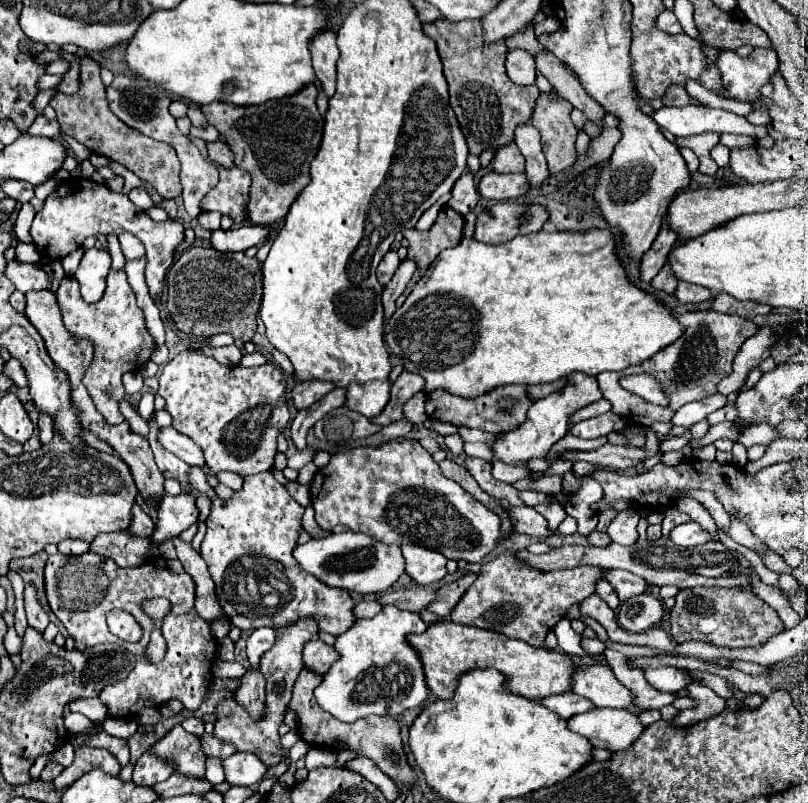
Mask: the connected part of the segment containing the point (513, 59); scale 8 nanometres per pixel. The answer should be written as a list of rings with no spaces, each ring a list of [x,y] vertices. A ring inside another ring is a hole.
[[[510,50],[506,56],[506,74],[518,86],[534,84],[536,78],[536,64],[534,58],[526,50]]]

